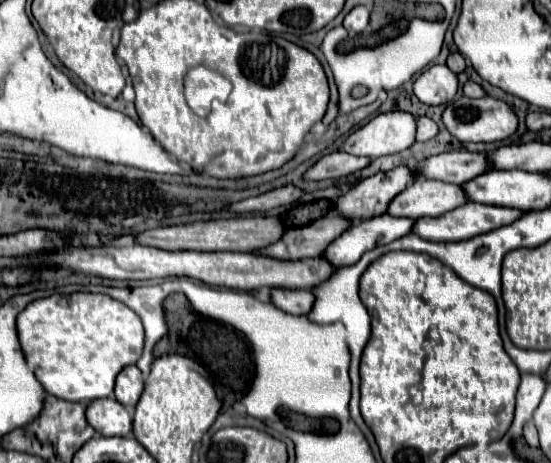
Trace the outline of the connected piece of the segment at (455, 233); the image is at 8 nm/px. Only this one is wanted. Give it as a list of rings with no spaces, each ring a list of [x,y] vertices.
[[[469,201],[461,207],[455,207],[453,211],[447,211],[441,217],[415,219],[411,231],[431,241],[461,241],[503,227],[519,219],[519,215],[523,215],[523,211],[519,209],[503,209],[495,205],[479,205]]]

